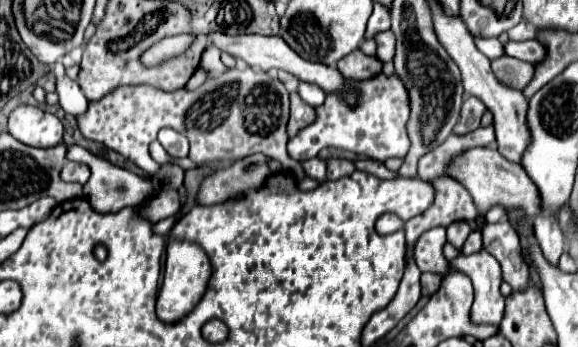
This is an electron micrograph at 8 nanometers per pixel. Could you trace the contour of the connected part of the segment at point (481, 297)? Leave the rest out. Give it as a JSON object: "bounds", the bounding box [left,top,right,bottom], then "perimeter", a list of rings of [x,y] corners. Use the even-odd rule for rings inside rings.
{"bounds":[449,249,505,325],"perimeter":[[[481,249],[473,255],[457,255],[449,261],[449,267],[465,273],[475,287],[475,307],[471,307],[471,319],[475,323],[499,325],[503,319],[505,297],[499,291],[503,277],[497,259]]]}

